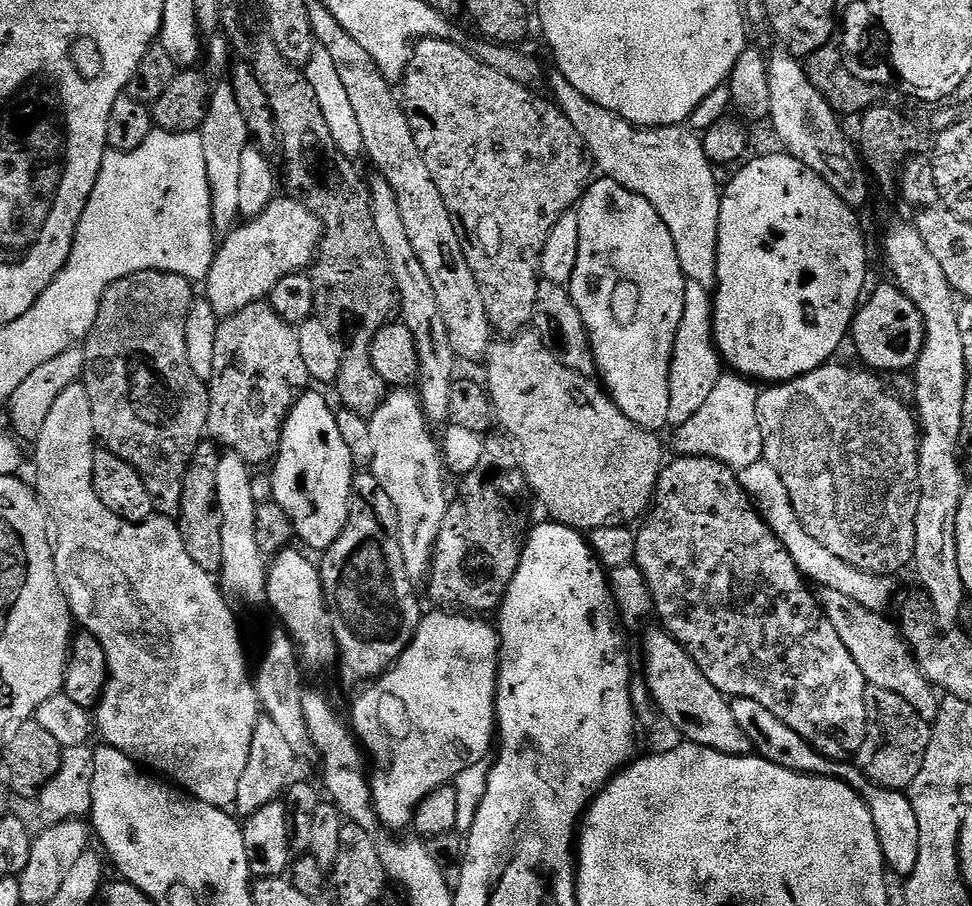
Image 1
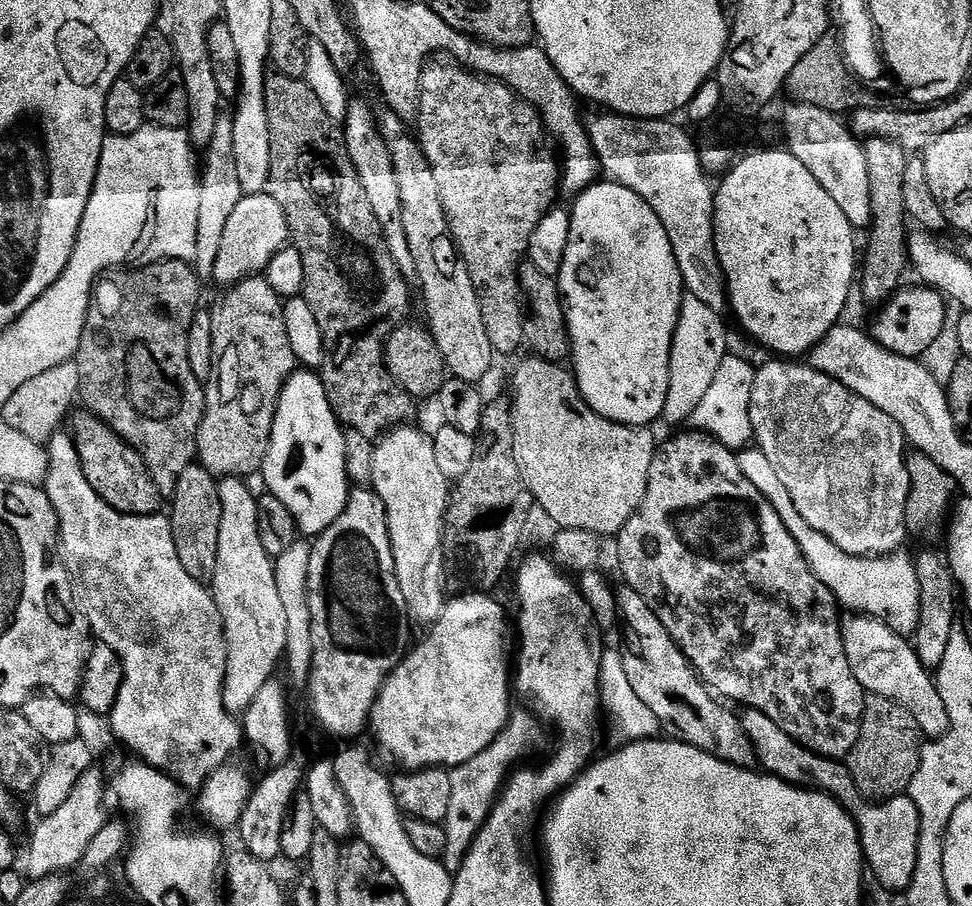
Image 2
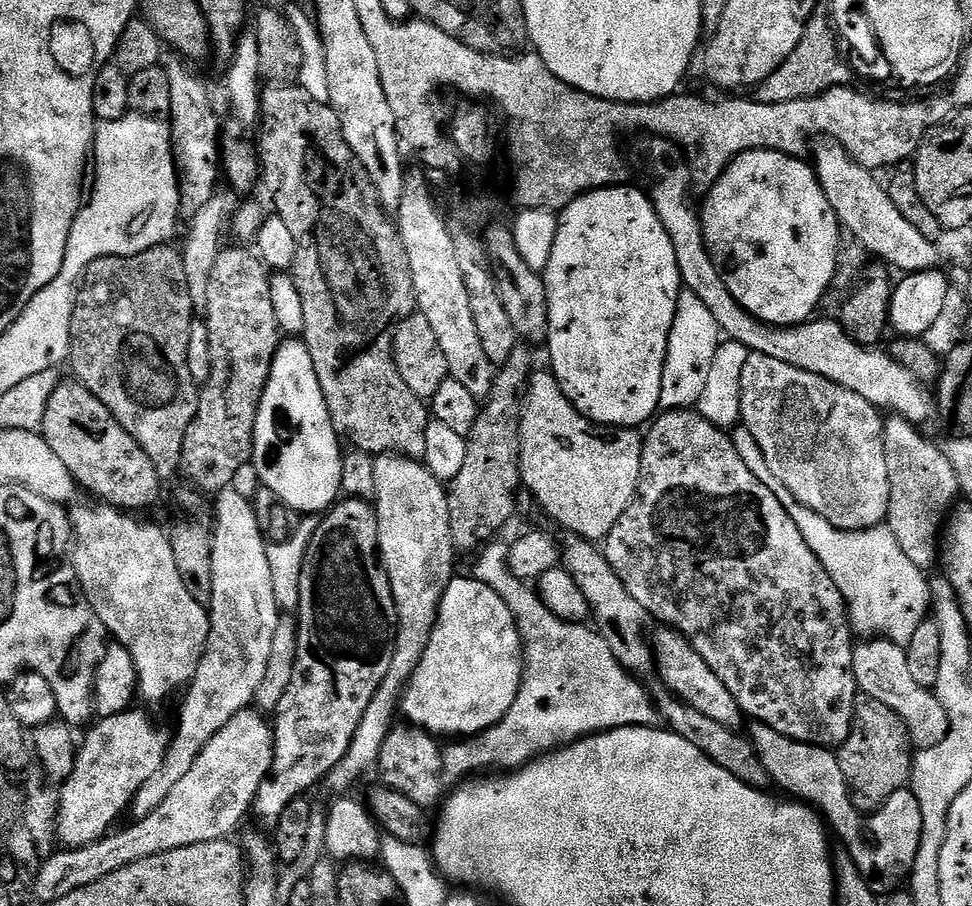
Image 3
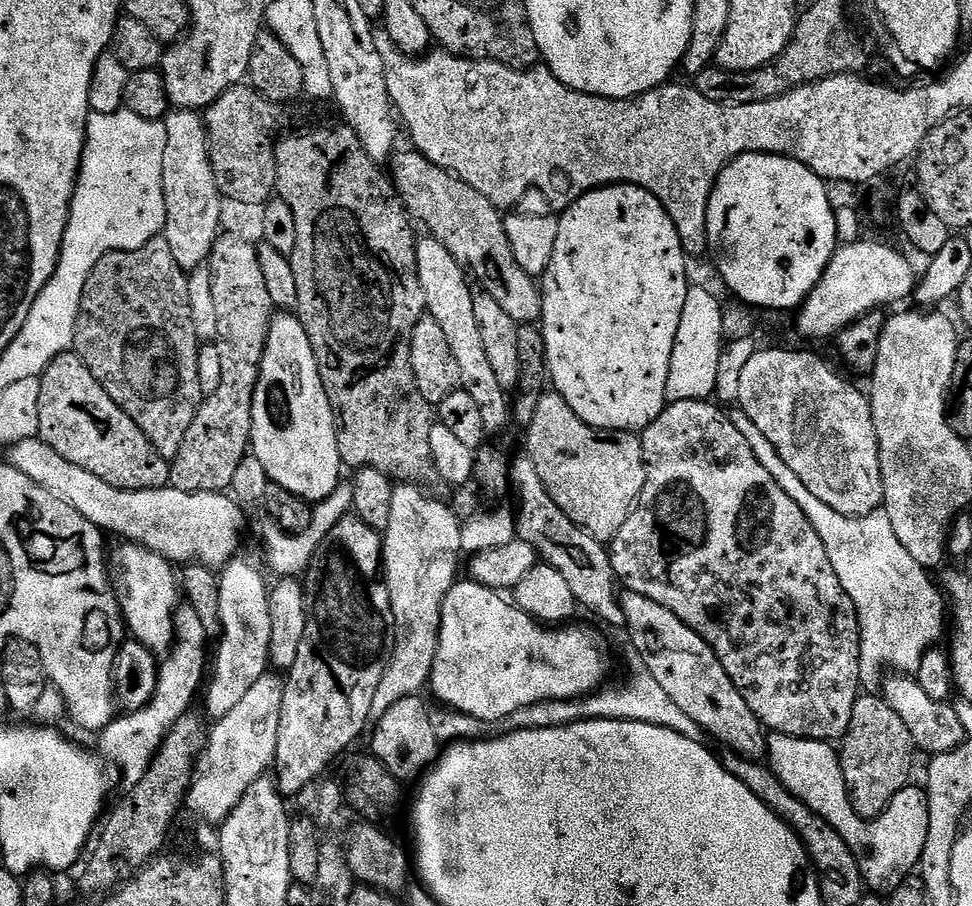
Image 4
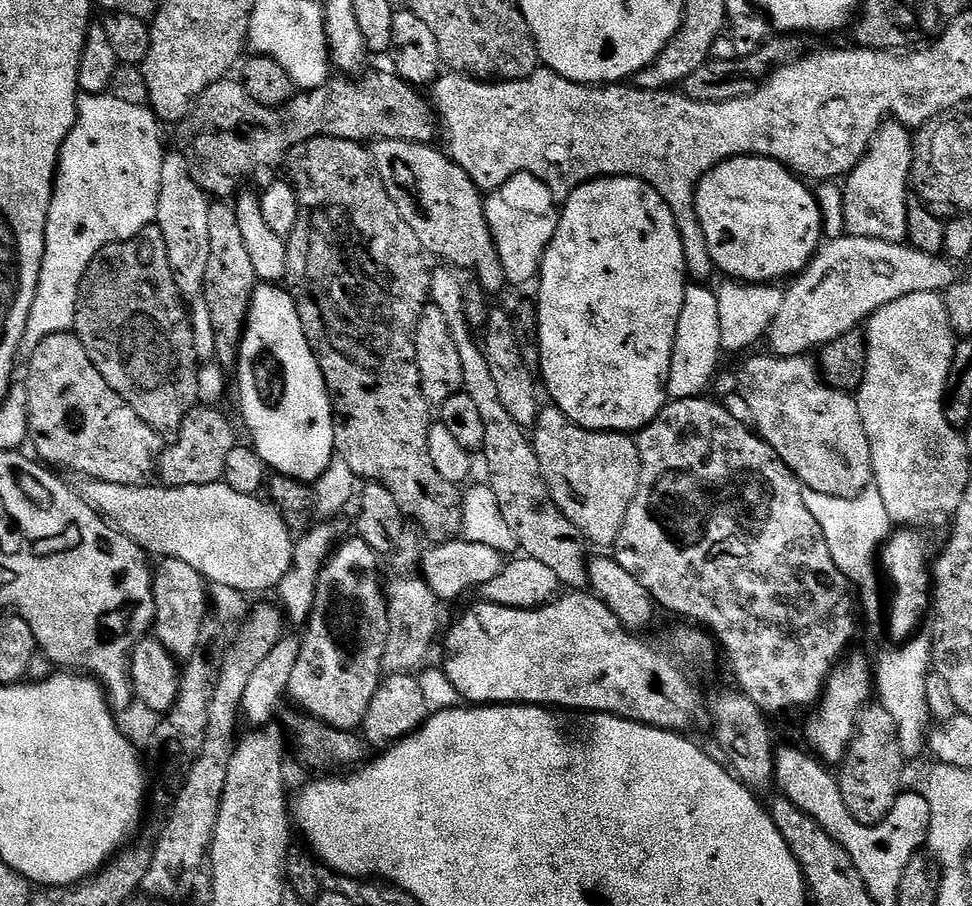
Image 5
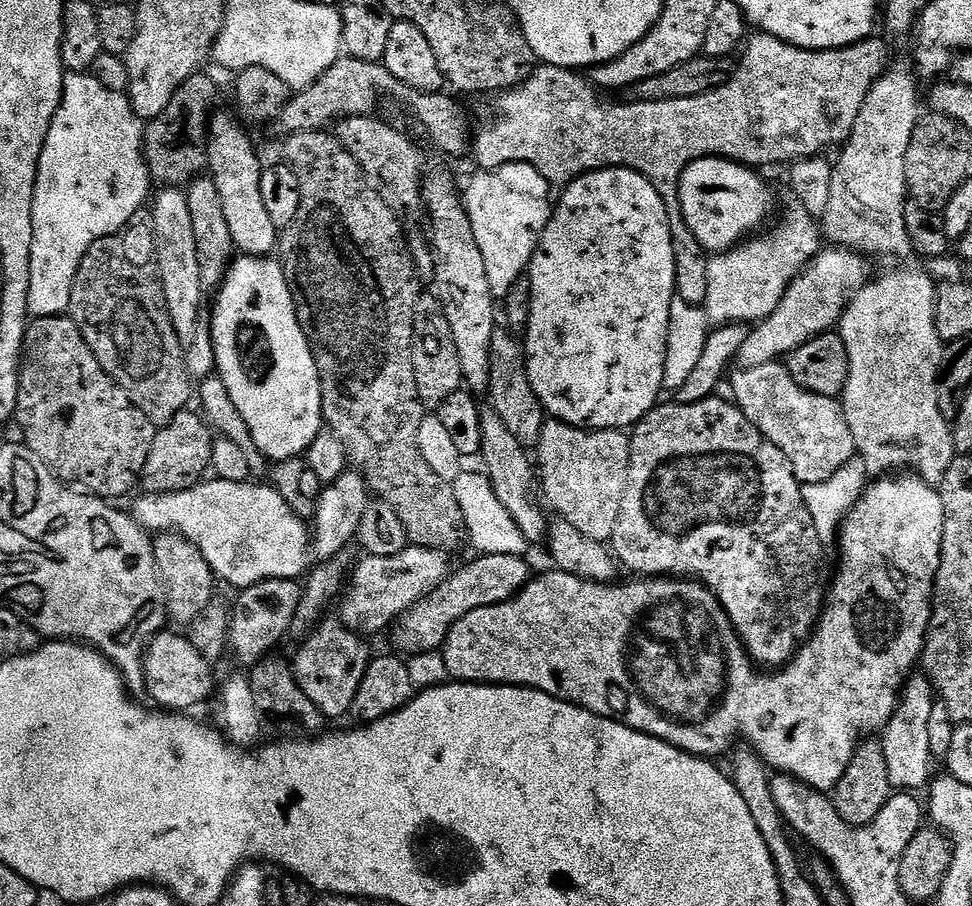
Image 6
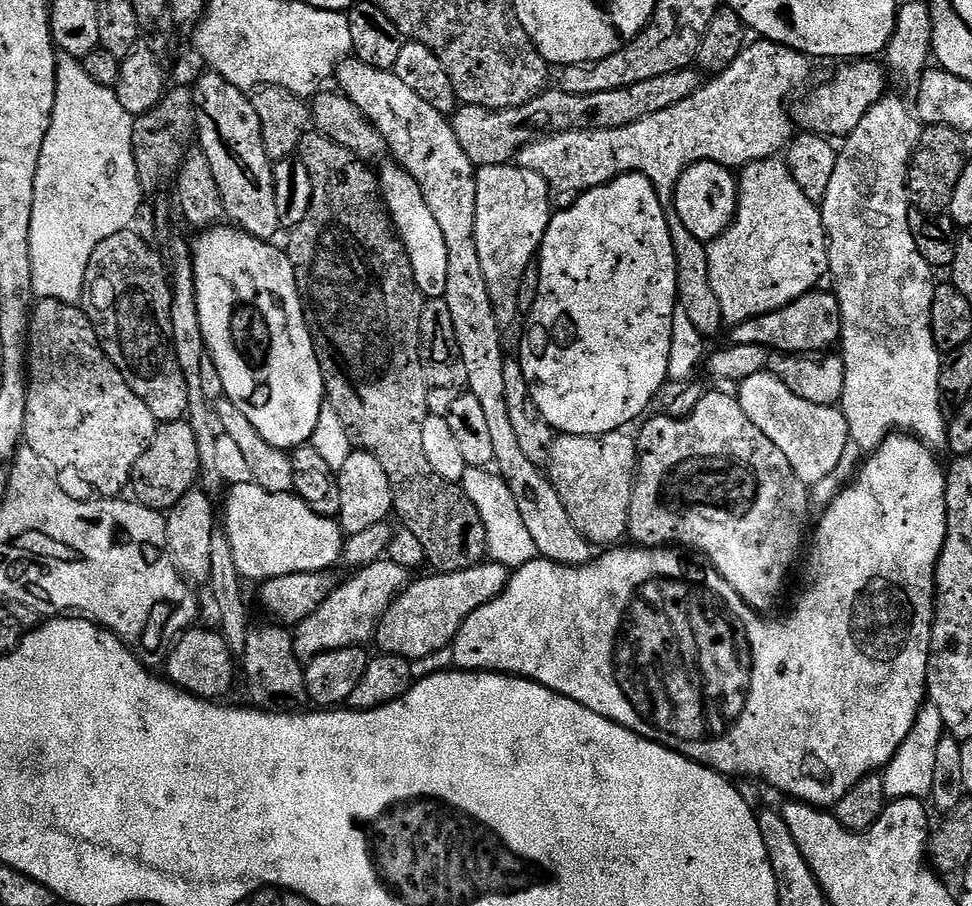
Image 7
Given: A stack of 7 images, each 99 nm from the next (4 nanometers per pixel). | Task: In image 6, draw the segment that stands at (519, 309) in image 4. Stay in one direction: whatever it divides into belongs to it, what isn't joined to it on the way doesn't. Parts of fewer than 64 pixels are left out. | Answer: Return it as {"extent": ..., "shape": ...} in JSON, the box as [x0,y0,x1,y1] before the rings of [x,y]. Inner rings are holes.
{"extent":[334,116,422,213],"shape":[[[355,116],[335,125],[334,135],[344,149],[360,164],[364,175],[372,181],[373,188],[383,196],[397,213],[421,211],[422,175],[420,152],[396,128],[371,116]]]}

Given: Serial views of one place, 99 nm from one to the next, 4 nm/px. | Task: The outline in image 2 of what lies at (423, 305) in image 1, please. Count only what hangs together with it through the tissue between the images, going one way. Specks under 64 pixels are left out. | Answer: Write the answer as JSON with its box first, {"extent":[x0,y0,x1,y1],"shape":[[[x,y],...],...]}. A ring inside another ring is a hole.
{"extent":[342,103,415,281],"shape":[[[349,103],[348,114],[342,121],[342,131],[344,145],[348,147],[348,153],[354,162],[354,170],[358,170],[362,190],[366,190],[366,199],[370,201],[370,210],[374,210],[374,218],[378,218],[378,226],[382,226],[386,246],[404,279],[415,281],[414,254],[410,254],[410,242],[406,242],[406,226],[402,226],[402,194],[398,191],[398,174],[394,174],[392,159],[386,142],[380,136],[380,126],[374,119],[374,112],[372,116],[366,105]]]}

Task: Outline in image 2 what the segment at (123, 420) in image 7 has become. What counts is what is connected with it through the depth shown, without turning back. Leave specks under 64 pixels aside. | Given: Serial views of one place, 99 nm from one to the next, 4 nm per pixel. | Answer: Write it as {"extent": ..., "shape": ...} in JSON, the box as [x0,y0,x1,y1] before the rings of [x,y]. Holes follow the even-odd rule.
{"extent":[70,410,162,516],"shape":[[[80,410],[74,416],[71,417],[70,431],[82,462],[82,470],[86,474],[86,482],[90,482],[90,486],[94,486],[96,493],[114,510],[125,512],[127,516],[157,515],[161,511],[162,497],[141,456],[92,412]]]}

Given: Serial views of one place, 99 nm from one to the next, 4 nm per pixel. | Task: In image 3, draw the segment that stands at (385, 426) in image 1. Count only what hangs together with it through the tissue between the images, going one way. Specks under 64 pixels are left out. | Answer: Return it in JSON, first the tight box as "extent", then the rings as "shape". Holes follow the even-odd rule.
{"extent":[326,454,458,794],"shape":[[[389,454],[375,457],[374,477],[377,490],[374,502],[376,517],[378,518],[378,542],[380,543],[380,555],[386,574],[390,578],[392,593],[396,599],[396,645],[394,646],[394,658],[390,658],[390,670],[386,670],[386,678],[382,678],[382,686],[370,698],[370,706],[366,706],[366,714],[362,714],[362,722],[350,742],[350,750],[330,770],[326,784],[336,791],[336,794],[348,794],[352,787],[367,774],[375,769],[380,762],[380,751],[386,742],[386,738],[392,733],[394,721],[398,716],[398,709],[404,699],[404,691],[408,688],[410,678],[414,670],[418,670],[418,664],[422,662],[422,654],[426,654],[426,646],[430,642],[430,634],[436,625],[436,615],[440,609],[440,603],[447,590],[449,582],[454,578],[452,563],[458,557],[458,549],[452,542],[450,530],[450,510],[448,509],[448,493],[445,485],[429,470],[427,464],[411,456]]]}

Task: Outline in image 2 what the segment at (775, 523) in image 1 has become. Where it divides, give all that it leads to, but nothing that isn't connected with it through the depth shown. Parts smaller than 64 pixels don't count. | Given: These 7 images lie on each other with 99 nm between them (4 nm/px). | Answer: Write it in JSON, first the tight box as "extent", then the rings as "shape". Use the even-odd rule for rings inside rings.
{"extent":[737,446,919,638],"shape":[[[748,446],[737,455],[738,466],[742,466],[742,474],[754,482],[754,486],[774,506],[778,518],[790,530],[794,542],[798,544],[810,570],[814,570],[816,577],[836,595],[836,603],[841,609],[852,614],[870,616],[873,620],[881,620],[890,630],[894,630],[898,635],[908,638],[919,626],[919,584],[916,565],[913,557],[907,556],[907,551],[897,550],[883,556],[851,556],[846,554],[826,534],[818,534],[798,514],[798,509],[794,507],[794,502],[790,499],[790,493],[786,490],[778,474],[774,474],[774,466],[770,466],[770,461],[762,450],[755,446]]]}

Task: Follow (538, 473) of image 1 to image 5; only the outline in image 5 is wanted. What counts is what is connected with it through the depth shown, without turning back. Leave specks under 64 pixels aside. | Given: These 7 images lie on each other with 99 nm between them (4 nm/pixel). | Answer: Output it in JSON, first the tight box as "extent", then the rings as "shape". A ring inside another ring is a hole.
{"extent":[530,406,640,545],"shape":[[[555,406],[541,407],[530,439],[542,478],[548,487],[548,495],[560,507],[562,514],[566,514],[585,541],[615,545],[616,536],[624,524],[624,515],[628,513],[628,503],[636,495],[636,483],[640,480],[640,452],[636,449],[635,439],[622,432],[591,432],[579,428]]]}

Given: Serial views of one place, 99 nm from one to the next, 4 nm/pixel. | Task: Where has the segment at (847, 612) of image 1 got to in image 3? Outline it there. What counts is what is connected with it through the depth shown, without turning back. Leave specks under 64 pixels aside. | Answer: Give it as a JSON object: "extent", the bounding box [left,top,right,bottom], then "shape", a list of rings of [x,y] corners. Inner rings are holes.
{"extent":[852,638,952,749],"shape":[[[872,638],[867,642],[857,643],[852,669],[857,689],[867,699],[882,702],[882,706],[890,706],[894,714],[904,719],[904,725],[912,735],[913,745],[917,749],[938,746],[938,742],[942,742],[942,738],[946,738],[946,734],[952,729],[952,719],[948,717],[946,706],[942,706],[933,689],[923,688],[914,682],[913,673],[907,665],[905,649],[893,640]]]}

